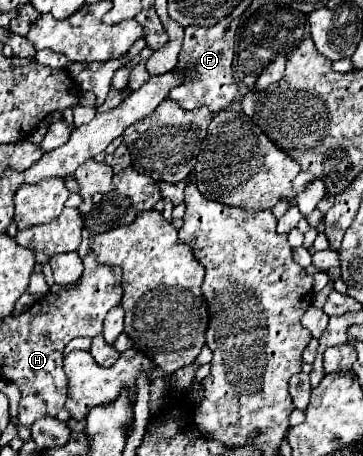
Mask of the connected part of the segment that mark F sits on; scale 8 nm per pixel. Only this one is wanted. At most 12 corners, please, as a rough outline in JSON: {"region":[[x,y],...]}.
{"region":[[240,19],[185,28],[169,98],[183,108],[227,108],[237,96]]}

